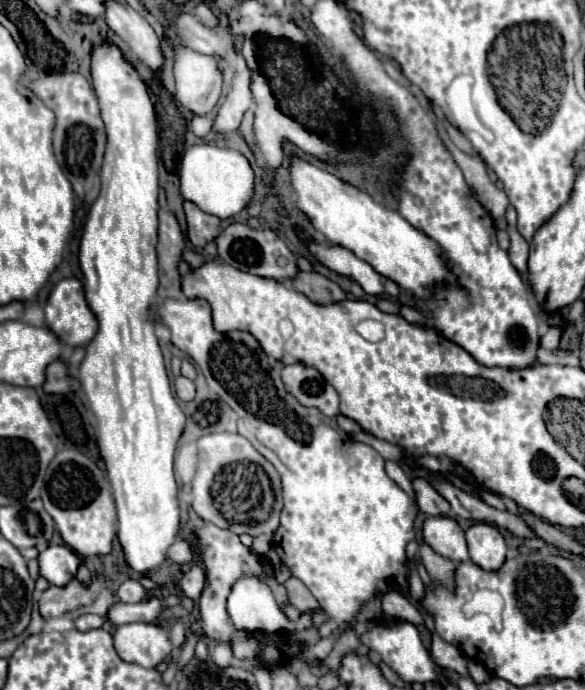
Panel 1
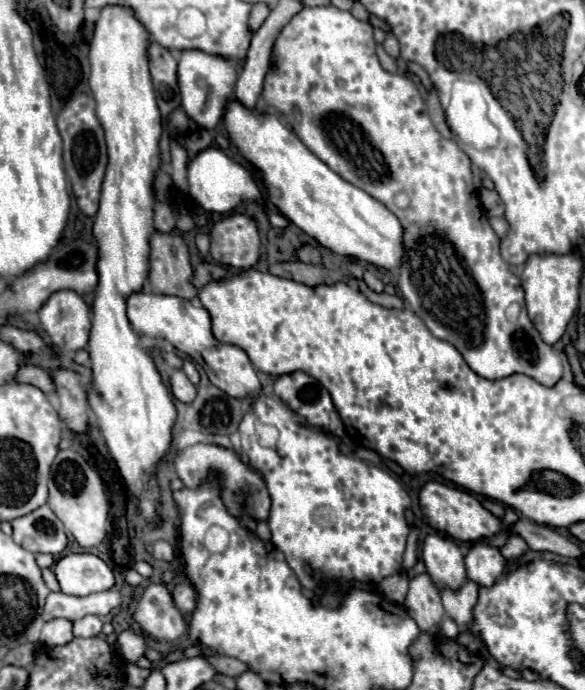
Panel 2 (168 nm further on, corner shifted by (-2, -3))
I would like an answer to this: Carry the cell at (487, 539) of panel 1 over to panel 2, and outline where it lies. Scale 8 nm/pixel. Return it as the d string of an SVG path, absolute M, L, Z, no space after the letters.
M474 543L466 553L466 575L482 587L490 587L502 577L506 569L506 559L498 547L488 543Z

